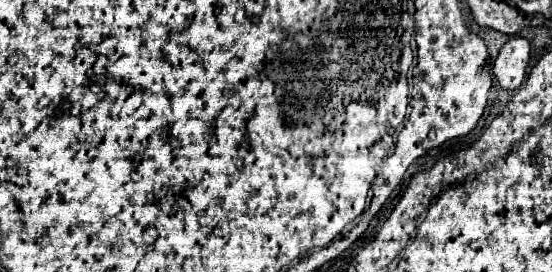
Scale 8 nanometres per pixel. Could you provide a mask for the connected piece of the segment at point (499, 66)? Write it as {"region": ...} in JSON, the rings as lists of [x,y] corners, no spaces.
{"region":[[[511,38],[499,52],[493,62],[493,76],[497,78],[499,86],[505,90],[515,90],[525,80],[527,64],[529,64],[529,40],[525,38]]]}

